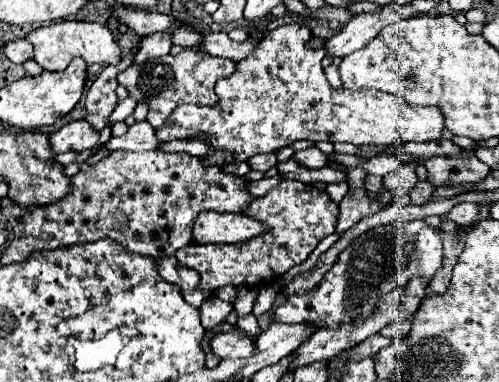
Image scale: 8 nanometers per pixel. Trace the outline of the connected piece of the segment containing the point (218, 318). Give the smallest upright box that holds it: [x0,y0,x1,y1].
[200,295,234,329]

